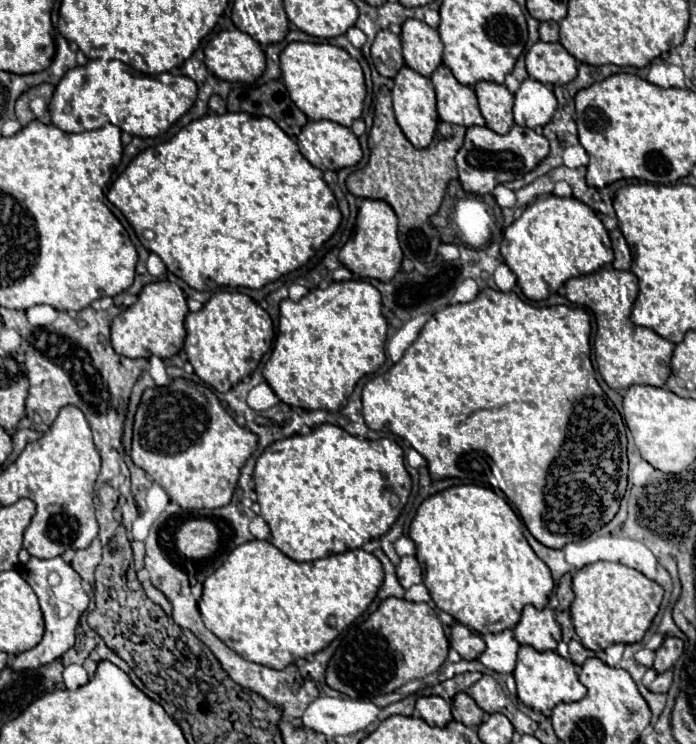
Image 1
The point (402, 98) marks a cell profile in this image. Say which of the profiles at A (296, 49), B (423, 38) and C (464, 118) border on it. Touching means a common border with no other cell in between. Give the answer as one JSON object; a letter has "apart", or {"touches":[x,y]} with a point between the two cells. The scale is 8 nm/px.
{"A":"apart","B":{"touches":[417,71]},"C":{"touches":[435,99]}}

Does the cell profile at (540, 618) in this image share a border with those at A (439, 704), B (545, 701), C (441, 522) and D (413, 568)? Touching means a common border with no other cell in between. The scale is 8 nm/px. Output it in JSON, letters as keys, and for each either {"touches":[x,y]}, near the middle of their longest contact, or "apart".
{"A":"apart","B":{"touches":[536,649]},"C":{"touches":[523,609]},"D":"apart"}

